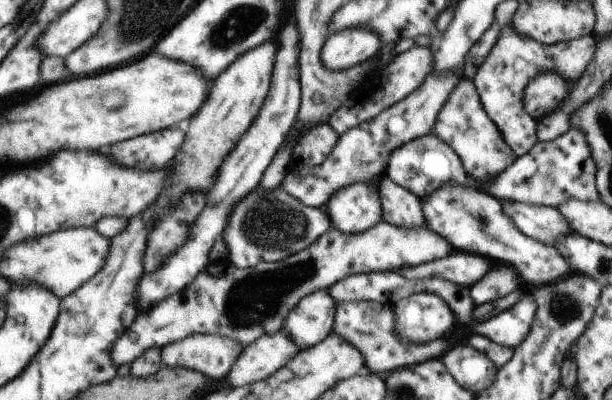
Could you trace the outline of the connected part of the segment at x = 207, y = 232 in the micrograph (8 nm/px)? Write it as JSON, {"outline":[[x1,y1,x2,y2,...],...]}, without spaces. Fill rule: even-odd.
{"outline":[[296,22,286,24,282,28,282,32,278,34,278,38,280,38,280,44,277,44,277,47,280,50,278,50,278,58,275,62,276,68,272,74,268,96,260,108,260,114,256,116,256,120,252,122,248,132,244,132,244,136,240,138,236,148,228,154,228,160,224,160,224,164,220,166,216,182,208,190,208,194,205,194,204,210,200,212,200,216,192,224,192,228,188,232,188,240,184,242,184,246,180,246,156,272,144,273,140,279,140,284,136,288,136,294,138,294,136,308,139,312,145,312,148,308,151,309,162,300,166,300,168,296,182,292,206,268,206,265,209,264,209,250,221,238,224,228,228,226,228,216,232,214,232,208,240,200,244,200,244,196,252,193,252,190,262,180,264,171,276,156,276,152,287,140,288,134,295,124,301,103,298,24]]}

